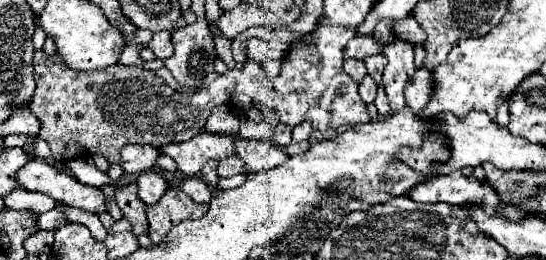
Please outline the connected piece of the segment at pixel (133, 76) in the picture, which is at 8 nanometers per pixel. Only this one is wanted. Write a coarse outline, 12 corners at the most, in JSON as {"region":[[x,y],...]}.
{"region":[[35,53],[37,137],[67,163],[205,131],[217,105],[273,113],[263,65],[179,93],[143,67]]}

